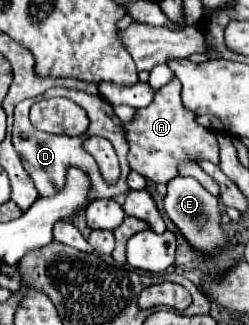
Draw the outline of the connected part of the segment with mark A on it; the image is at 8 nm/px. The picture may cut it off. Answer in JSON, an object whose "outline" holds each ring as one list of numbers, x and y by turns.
{"outline":[[172,79,168,85,160,87,154,95,154,101,144,107,138,109,136,117,132,123,124,125,128,143,130,143,130,153,128,153,128,163,130,169,138,171,140,175,144,175,146,179,158,181,158,183,168,183,172,177,178,175,176,165,180,159,192,159,192,157,202,157,208,159,212,163,218,163,218,141,216,135,206,129,200,127,194,121,194,113,190,113,188,109,184,109,182,101,180,101,180,81]]}

